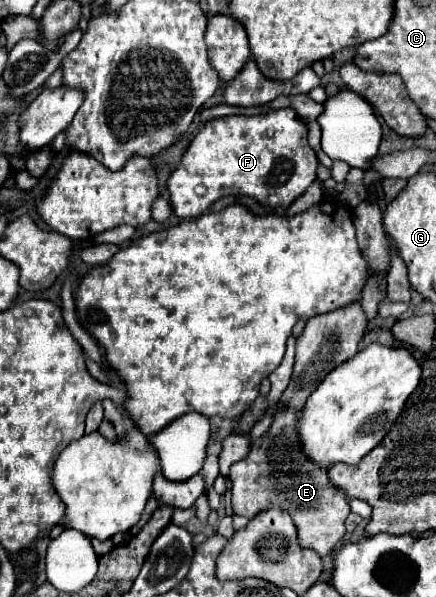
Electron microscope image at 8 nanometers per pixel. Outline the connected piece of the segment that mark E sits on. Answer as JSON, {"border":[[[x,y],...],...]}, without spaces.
{"border":[[[348,305],[346,309],[336,309],[322,317],[312,317],[306,323],[304,333],[296,341],[296,365],[292,379],[276,403],[270,429],[250,445],[244,459],[230,467],[232,479],[232,511],[246,519],[256,517],[266,509],[288,511],[298,525],[298,541],[302,545],[328,557],[342,541],[346,527],[344,521],[350,515],[350,505],[346,493],[340,487],[330,485],[328,469],[310,461],[304,453],[298,435],[298,413],[304,409],[306,399],[322,383],[322,379],[336,369],[340,363],[352,359],[358,353],[358,343],[366,333],[366,317],[358,305]]]}

